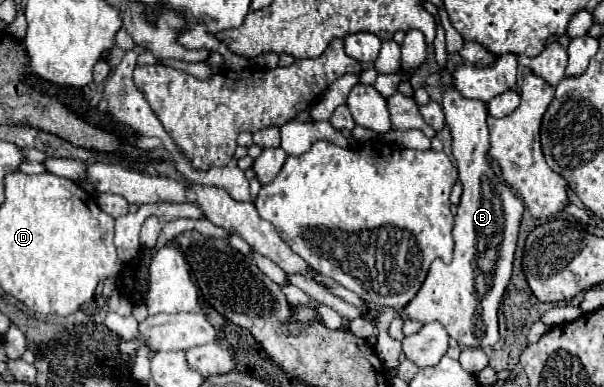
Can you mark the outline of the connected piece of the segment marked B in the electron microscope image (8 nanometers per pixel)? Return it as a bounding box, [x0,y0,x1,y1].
[402,87,524,349]

